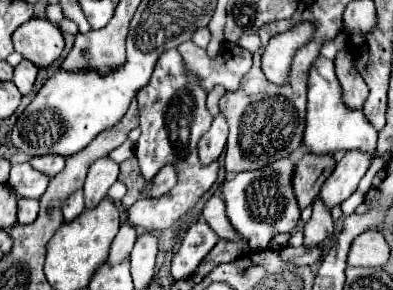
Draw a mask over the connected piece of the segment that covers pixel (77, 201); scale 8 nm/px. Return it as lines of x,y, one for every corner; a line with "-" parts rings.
82,190
74,192
74,194
66,200
62,212
64,212
64,220
74,220
76,216
80,216
80,214
84,212
84,194
82,194

